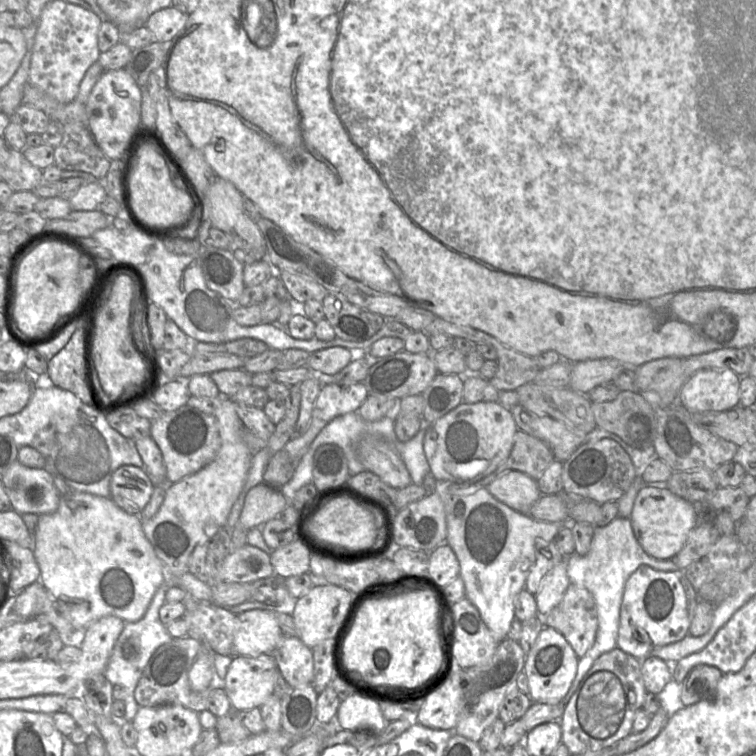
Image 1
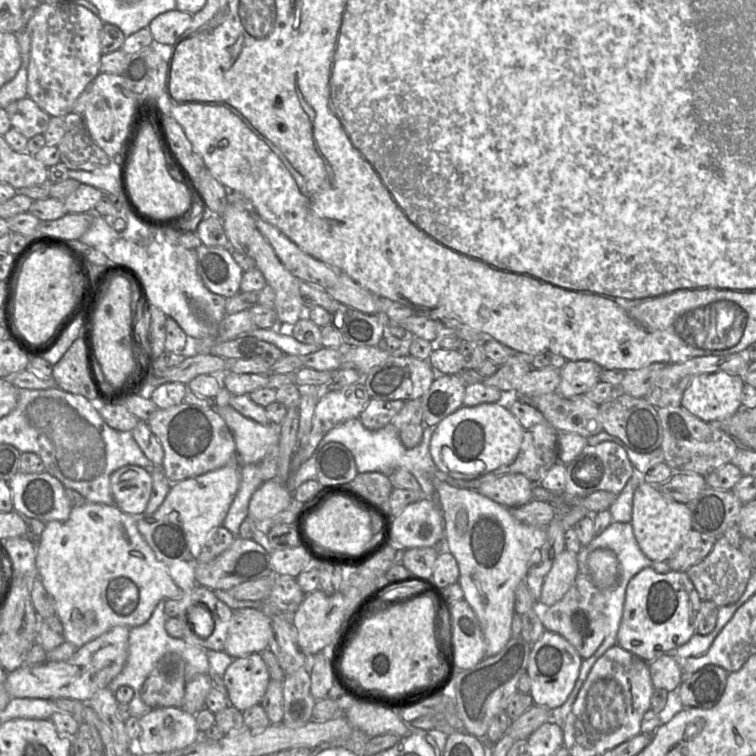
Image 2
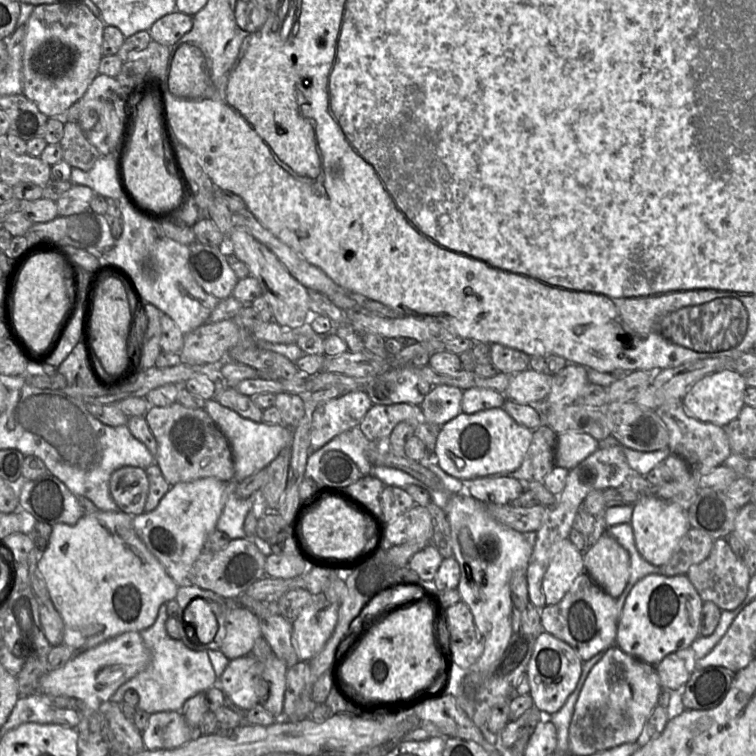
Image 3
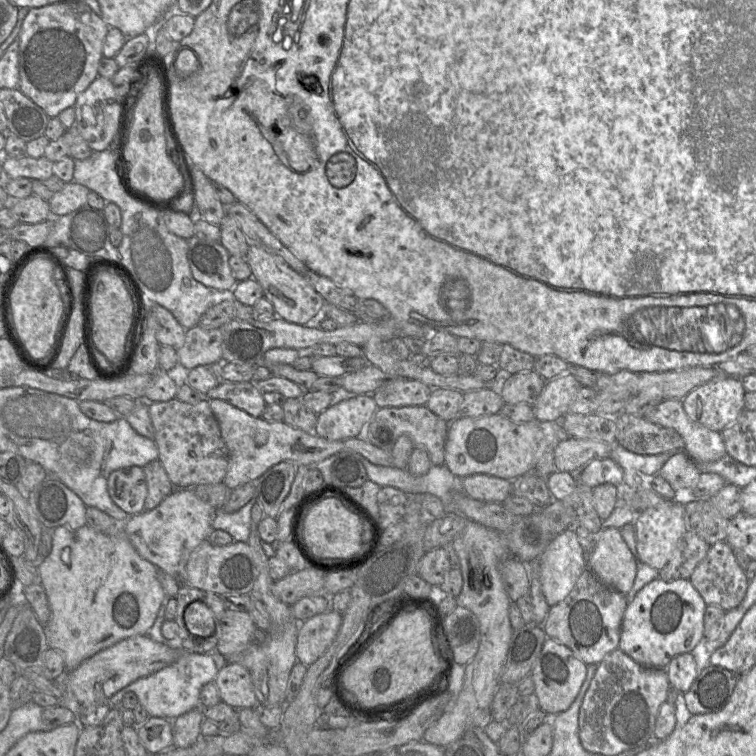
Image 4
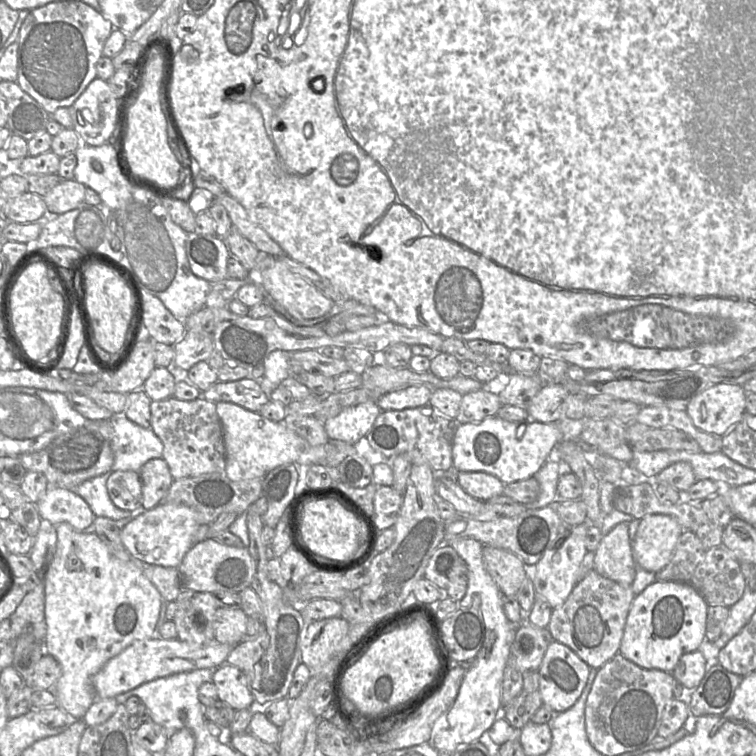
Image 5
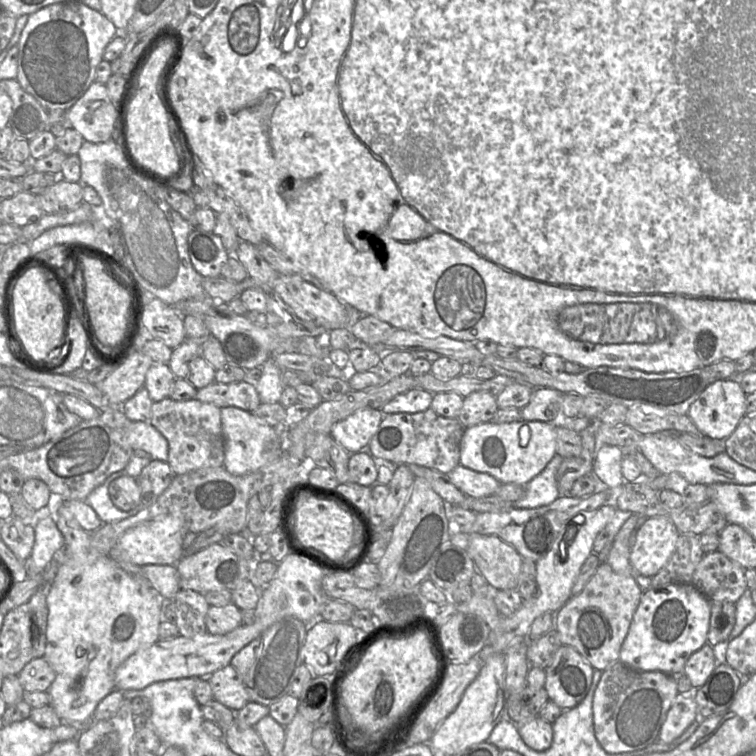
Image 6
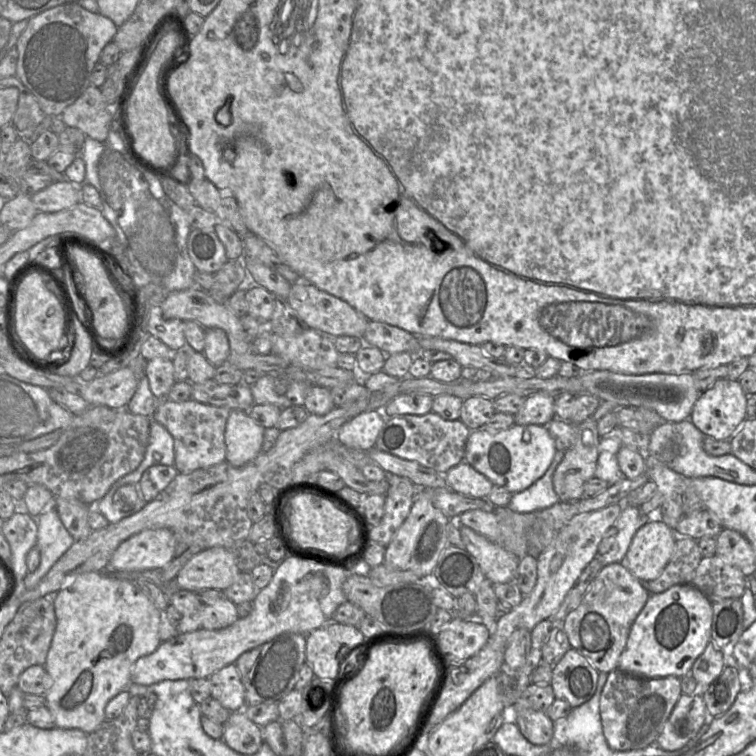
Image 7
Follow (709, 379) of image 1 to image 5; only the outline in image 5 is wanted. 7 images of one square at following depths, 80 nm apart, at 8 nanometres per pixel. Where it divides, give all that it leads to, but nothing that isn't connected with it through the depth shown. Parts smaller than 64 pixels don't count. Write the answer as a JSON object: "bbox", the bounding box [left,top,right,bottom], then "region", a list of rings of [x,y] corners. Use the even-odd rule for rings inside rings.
{"bbox":[685,383,746,437],"region":[[[718,383],[697,395],[685,411],[697,428],[722,437],[742,419],[746,395],[739,384]]]}

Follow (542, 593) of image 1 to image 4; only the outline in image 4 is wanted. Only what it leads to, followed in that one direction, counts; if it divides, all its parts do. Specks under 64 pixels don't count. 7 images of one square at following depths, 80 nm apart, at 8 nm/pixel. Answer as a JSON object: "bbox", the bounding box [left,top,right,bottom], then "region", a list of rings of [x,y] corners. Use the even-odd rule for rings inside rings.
{"bbox":[537,528,585,607],"region":[[[568,528],[548,544],[537,560],[537,572],[547,604],[552,607],[564,600],[585,569],[584,551],[577,540],[575,529]]]}

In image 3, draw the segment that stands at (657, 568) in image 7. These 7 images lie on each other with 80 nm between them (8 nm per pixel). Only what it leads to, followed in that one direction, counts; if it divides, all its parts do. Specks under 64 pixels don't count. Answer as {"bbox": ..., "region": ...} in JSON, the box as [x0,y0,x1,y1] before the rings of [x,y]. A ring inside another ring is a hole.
{"bbox":[630,496,690,567],"region":[[[640,496],[633,505],[630,525],[640,555],[650,564],[662,567],[677,552],[681,539],[690,529],[686,510],[656,496]]]}

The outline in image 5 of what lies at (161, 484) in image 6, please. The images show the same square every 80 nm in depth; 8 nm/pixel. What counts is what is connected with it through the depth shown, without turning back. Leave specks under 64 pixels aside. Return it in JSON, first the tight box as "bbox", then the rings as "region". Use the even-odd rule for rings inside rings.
{"bbox":[139,458,174,509],"region":[[[162,458],[147,461],[139,470],[139,476],[142,483],[142,508],[152,509],[163,501],[174,479]]]}

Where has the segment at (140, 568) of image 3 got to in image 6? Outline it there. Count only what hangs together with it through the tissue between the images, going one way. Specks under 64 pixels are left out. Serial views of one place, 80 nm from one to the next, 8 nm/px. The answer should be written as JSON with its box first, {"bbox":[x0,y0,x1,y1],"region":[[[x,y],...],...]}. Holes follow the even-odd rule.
{"bbox":[43,492,164,725],"region":[[[50,492],[47,508],[64,538],[65,562],[59,566],[46,597],[48,620],[43,657],[55,671],[55,679],[48,689],[49,704],[63,723],[85,725],[92,720],[98,703],[116,688],[116,669],[136,651],[159,640],[160,607],[164,598],[153,587],[138,583],[109,556],[92,549],[91,534],[79,526],[71,511],[60,503],[63,501],[55,500]]]}

